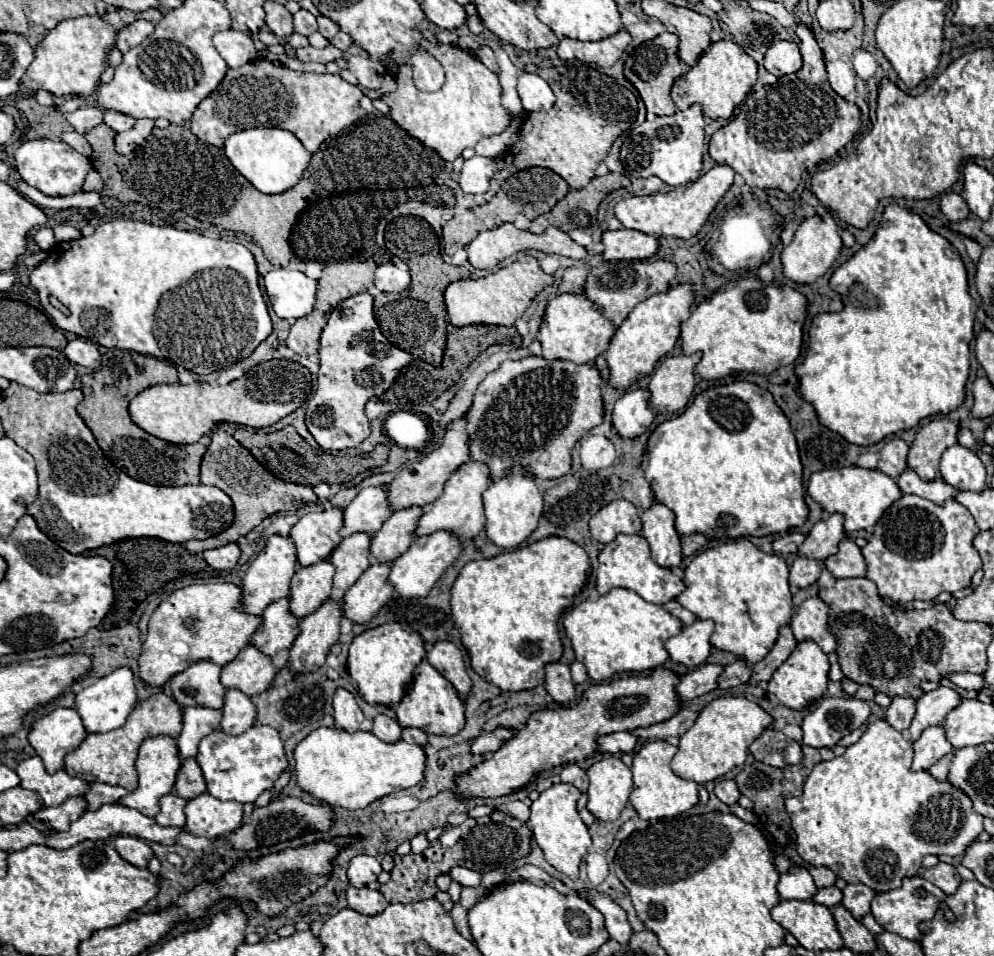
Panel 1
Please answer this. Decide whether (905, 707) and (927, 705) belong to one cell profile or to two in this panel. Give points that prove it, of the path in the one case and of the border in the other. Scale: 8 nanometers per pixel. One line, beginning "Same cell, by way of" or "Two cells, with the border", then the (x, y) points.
Two cells, with the border (907, 735), (909, 727), (911, 726), (911, 723), (913, 722), (913, 719), (915, 718), (917, 712), (918, 698)

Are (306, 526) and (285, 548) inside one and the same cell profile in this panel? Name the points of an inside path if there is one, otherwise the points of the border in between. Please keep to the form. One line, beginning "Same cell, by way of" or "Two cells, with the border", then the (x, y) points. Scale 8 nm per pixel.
Two cells, with the border (290, 537), (295, 542), (295, 547), (297, 548), (297, 559), (299, 566)

